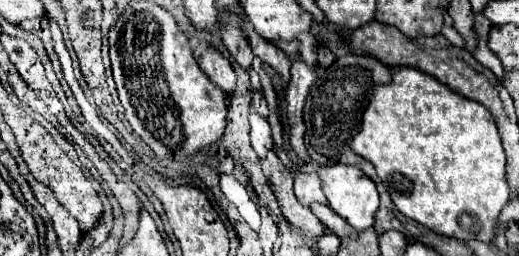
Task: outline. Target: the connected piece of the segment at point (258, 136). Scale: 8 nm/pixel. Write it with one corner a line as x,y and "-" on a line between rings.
255,112
249,114
249,122
251,122
251,146
257,152
257,156
263,160
267,156
267,152
273,148
271,126
265,118
261,118

